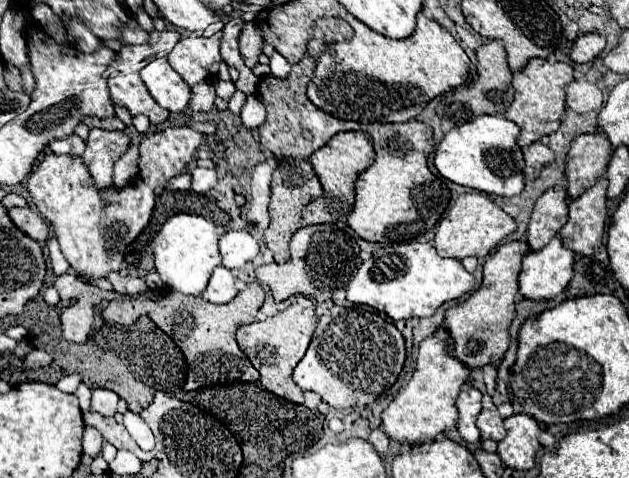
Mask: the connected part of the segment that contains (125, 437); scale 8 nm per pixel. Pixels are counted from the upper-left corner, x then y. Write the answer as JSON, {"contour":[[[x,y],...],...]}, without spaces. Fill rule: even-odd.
{"contour":[[[87,412],[83,418],[85,418],[85,424],[95,426],[95,428],[103,434],[103,438],[109,440],[109,444],[113,444],[117,450],[129,450],[129,452],[133,452],[135,456],[149,460],[149,458],[147,458],[147,452],[143,452],[143,450],[135,444],[135,440],[129,438],[129,432],[125,430],[125,426],[123,426],[123,424],[117,424],[115,418],[105,418],[105,416],[95,414],[95,412]]]}

